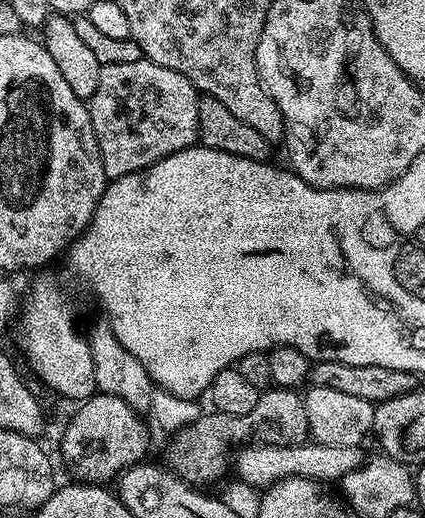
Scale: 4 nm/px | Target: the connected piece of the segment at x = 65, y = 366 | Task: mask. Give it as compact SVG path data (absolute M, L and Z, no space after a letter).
M39 278L31 286L31 295L24 297L17 314L19 338L27 353L27 362L35 374L63 398L86 399L96 393L93 356L89 352L86 337L75 327L71 319L71 306L61 291L55 290L51 278Z

